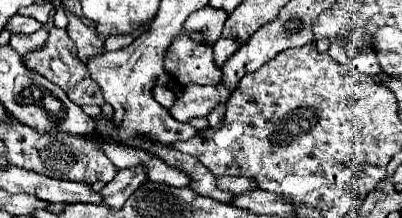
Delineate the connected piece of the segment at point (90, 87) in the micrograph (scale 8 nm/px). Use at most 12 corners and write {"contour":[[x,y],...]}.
{"contour":[[52,27],[24,65],[80,107],[104,105],[66,29]]}

